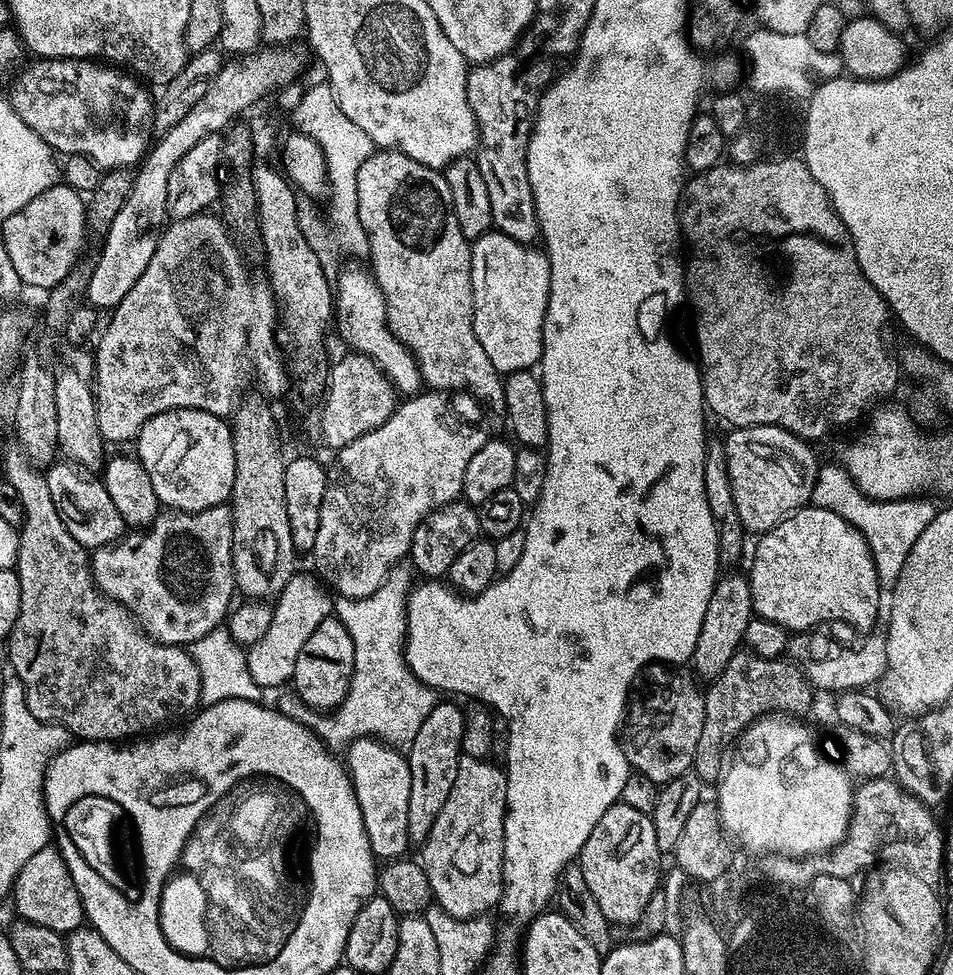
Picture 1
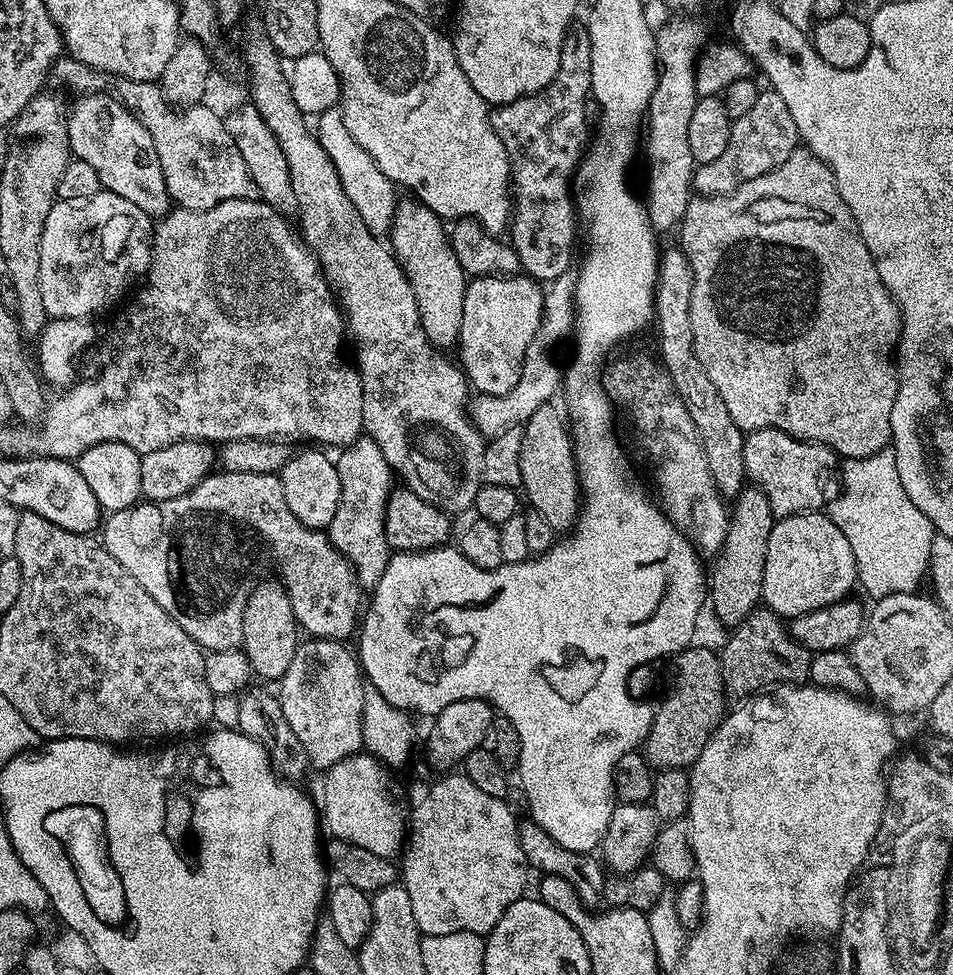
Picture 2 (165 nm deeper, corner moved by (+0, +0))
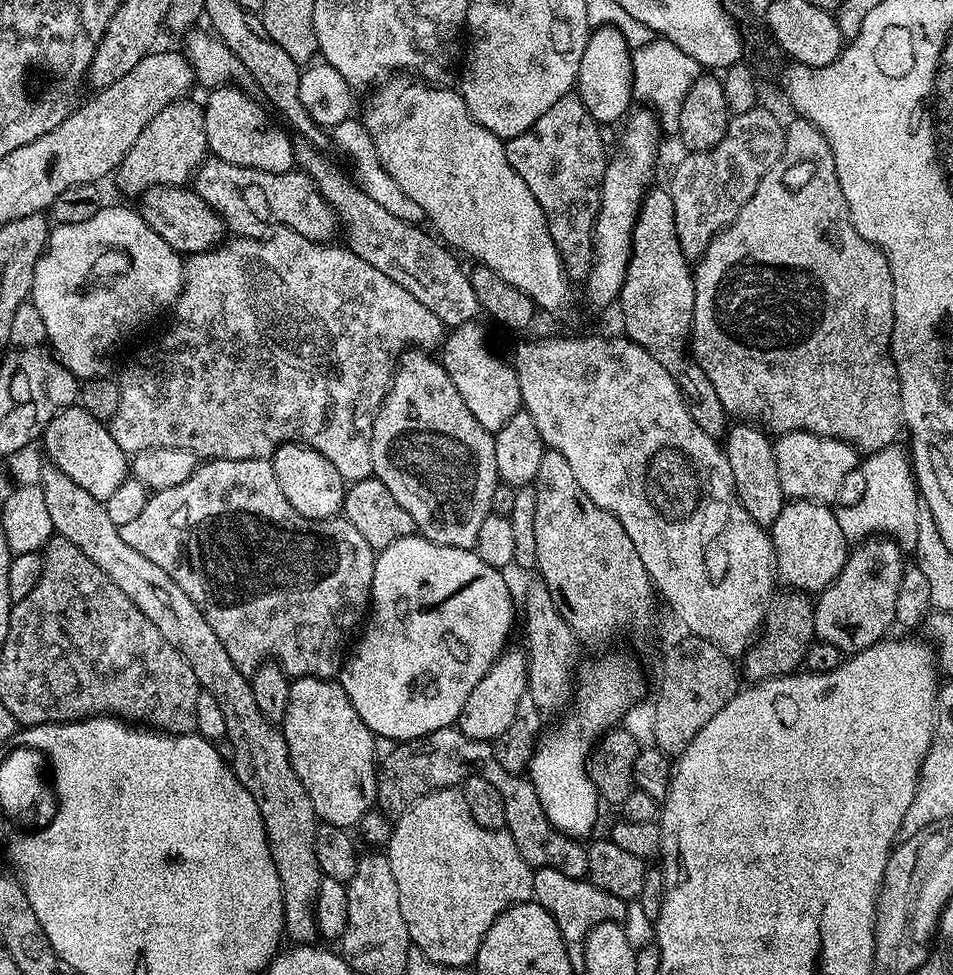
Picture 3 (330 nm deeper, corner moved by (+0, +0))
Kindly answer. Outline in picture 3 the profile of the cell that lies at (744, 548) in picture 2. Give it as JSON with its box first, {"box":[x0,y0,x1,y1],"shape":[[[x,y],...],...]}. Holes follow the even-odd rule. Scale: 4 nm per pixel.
{"box":[722,422,786,526],"shape":[[[736,422],[729,427],[722,447],[730,462],[730,474],[734,474],[736,493],[746,514],[750,514],[754,522],[771,526],[778,514],[782,514],[786,497],[782,490],[782,482],[778,482],[776,450],[769,433],[755,423]]]}

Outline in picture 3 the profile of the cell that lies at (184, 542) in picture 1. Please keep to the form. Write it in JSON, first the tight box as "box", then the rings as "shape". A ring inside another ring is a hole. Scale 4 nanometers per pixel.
{"box":[120,459,376,678],"shape":[[[209,459],[201,463],[178,486],[153,491],[142,514],[120,525],[120,537],[138,554],[162,566],[186,590],[206,622],[214,626],[214,634],[222,638],[234,666],[245,674],[273,660],[290,678],[335,677],[346,659],[348,635],[357,631],[356,623],[363,616],[365,619],[370,608],[376,565],[370,542],[343,515],[311,520],[298,514],[278,486],[271,459]]]}

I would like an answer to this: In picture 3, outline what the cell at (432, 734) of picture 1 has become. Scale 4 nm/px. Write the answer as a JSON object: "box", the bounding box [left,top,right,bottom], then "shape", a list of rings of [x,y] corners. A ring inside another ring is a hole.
{"box":[458,650,528,741],"shape":[[[505,650],[499,658],[490,666],[490,670],[470,690],[470,698],[466,698],[466,706],[462,706],[462,714],[458,721],[458,727],[466,738],[475,740],[493,741],[498,734],[503,734],[509,728],[510,722],[520,715],[522,705],[525,703],[528,691],[528,658],[523,651],[511,652]]]}

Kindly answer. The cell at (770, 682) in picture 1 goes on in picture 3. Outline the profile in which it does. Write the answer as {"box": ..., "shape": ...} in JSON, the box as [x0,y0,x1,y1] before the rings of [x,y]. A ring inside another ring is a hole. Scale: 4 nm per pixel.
{"box":[742,591,817,682],"shape":[[[780,591],[769,599],[764,610],[764,623],[752,647],[742,657],[743,675],[745,672],[752,682],[793,675],[803,665],[808,647],[817,639],[813,597],[806,592]]]}

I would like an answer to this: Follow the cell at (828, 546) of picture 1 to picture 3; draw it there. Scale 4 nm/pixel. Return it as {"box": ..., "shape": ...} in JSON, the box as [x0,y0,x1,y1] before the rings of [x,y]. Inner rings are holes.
{"box":[770,500,850,594],"shape":[[[793,500],[785,503],[782,514],[770,526],[772,549],[776,555],[776,571],[781,585],[789,589],[819,594],[831,586],[834,578],[846,566],[850,541],[838,526],[835,511],[827,504],[815,504],[812,500]]]}

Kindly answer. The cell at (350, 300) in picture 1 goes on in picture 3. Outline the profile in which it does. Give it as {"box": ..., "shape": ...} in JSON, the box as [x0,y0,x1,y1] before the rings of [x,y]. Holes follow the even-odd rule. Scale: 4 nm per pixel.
{"box":[372,347,498,549],"shape":[[[409,347],[408,351],[400,356],[396,365],[396,373],[392,379],[392,385],[384,399],[384,405],[380,407],[378,414],[374,418],[374,430],[372,431],[372,476],[377,480],[381,480],[386,486],[386,490],[390,490],[390,494],[404,507],[406,514],[410,514],[410,518],[414,518],[416,532],[419,535],[425,536],[430,542],[441,544],[442,546],[475,549],[478,542],[478,530],[489,512],[492,511],[491,499],[494,497],[498,483],[496,467],[494,466],[494,435],[486,430],[486,426],[482,426],[482,422],[478,422],[478,418],[474,418],[474,414],[470,414],[466,402],[462,402],[462,394],[458,394],[458,386],[454,386],[450,374],[446,374],[443,363],[437,357],[435,360],[432,356],[435,355],[413,347]]]}

